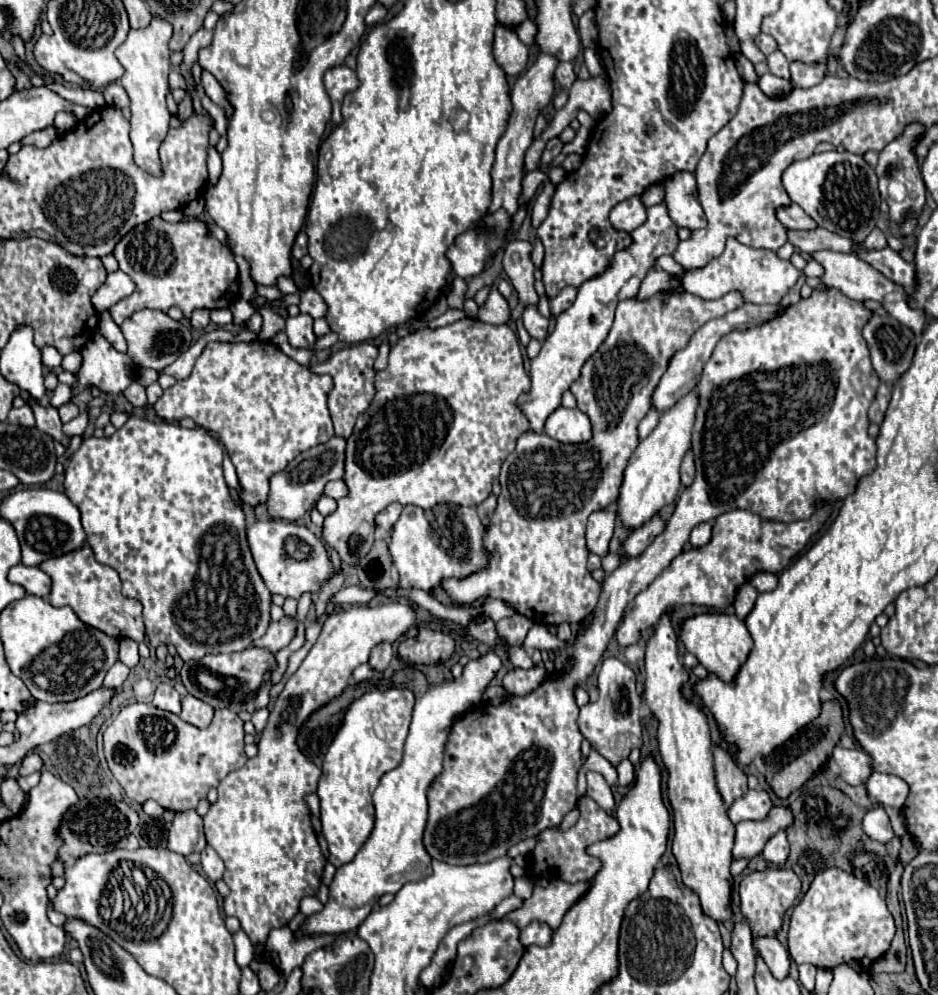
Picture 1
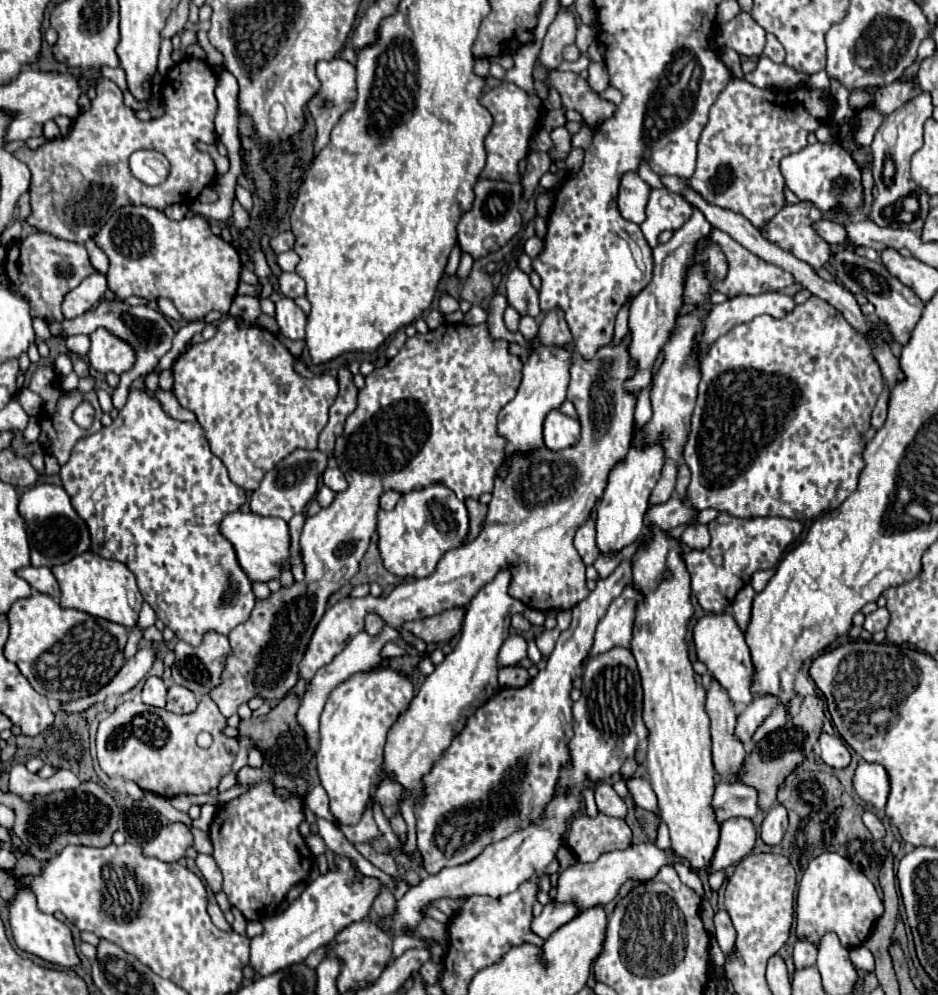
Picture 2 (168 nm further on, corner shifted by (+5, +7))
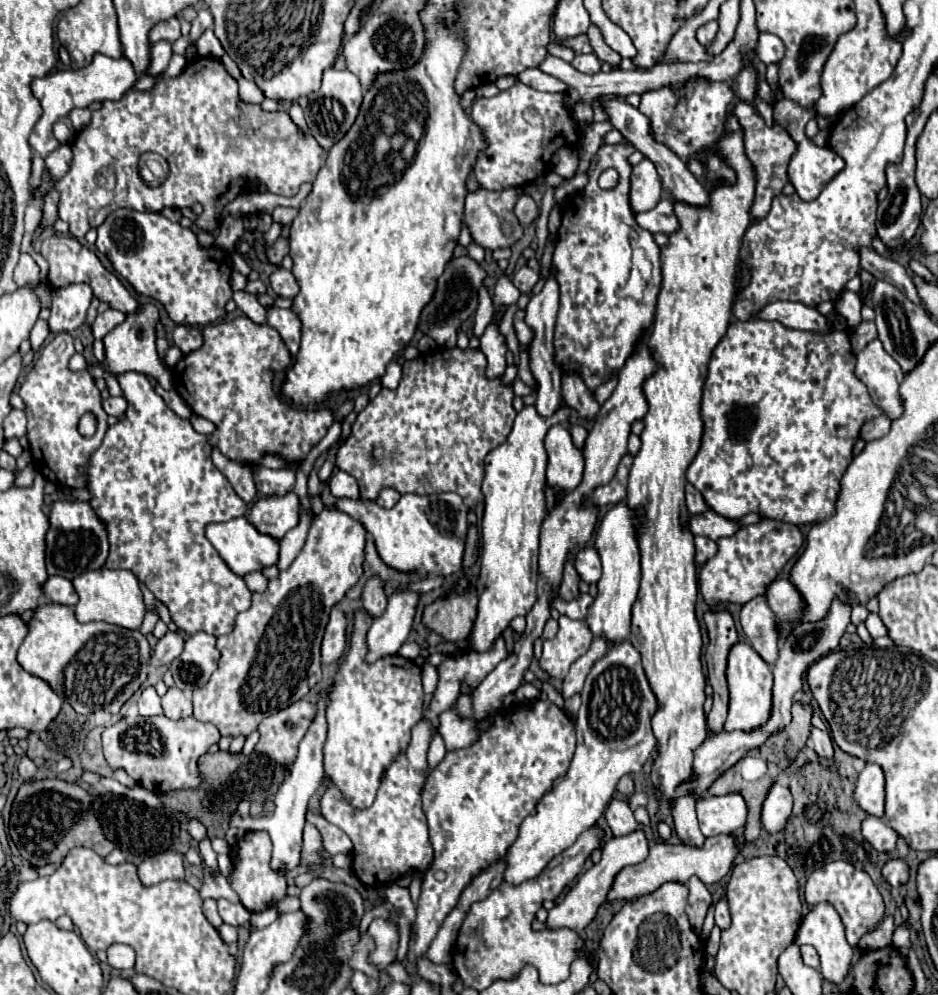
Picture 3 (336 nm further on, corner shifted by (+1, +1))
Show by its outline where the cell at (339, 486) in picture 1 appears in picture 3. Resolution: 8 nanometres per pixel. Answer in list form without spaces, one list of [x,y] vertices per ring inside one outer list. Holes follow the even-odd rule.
[[[336,471],[332,473],[332,477],[328,479],[328,487],[332,491],[332,495],[338,499],[338,497],[348,497],[348,499],[358,499],[360,493],[358,493],[358,483],[352,475],[344,473],[344,471]]]

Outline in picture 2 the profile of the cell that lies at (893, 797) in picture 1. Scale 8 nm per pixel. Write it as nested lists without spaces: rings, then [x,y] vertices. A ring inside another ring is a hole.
[[[860,761],[854,773],[854,789],[862,801],[874,805],[876,809],[884,809],[890,791],[886,769],[880,763]]]

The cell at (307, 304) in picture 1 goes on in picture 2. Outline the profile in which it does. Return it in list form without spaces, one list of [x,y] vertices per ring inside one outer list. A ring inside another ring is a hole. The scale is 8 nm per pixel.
[[[280,273],[278,275],[278,285],[280,285],[280,293],[284,297],[290,297],[290,299],[296,299],[296,297],[302,297],[304,295],[304,279],[298,277],[296,273]]]

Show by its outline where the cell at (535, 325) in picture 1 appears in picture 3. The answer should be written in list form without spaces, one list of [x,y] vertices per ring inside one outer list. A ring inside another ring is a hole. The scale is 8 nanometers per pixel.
[[[524,265],[512,275],[512,283],[520,289],[520,293],[530,293],[534,289],[534,285],[538,283],[538,273]]]

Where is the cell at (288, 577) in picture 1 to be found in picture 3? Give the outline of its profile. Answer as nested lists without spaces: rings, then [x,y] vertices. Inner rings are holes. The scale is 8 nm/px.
[[[236,517],[226,523],[210,523],[206,527],[206,537],[214,545],[214,549],[220,553],[220,557],[226,561],[226,565],[240,577],[252,571],[262,571],[278,563],[278,551],[280,551],[278,541],[270,535],[260,533],[246,517]]]

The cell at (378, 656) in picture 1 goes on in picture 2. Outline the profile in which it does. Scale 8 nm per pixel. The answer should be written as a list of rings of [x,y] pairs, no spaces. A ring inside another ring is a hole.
[[[368,613],[366,615],[366,631],[370,635],[378,635],[382,631],[382,627],[384,627],[384,621],[376,613]]]

